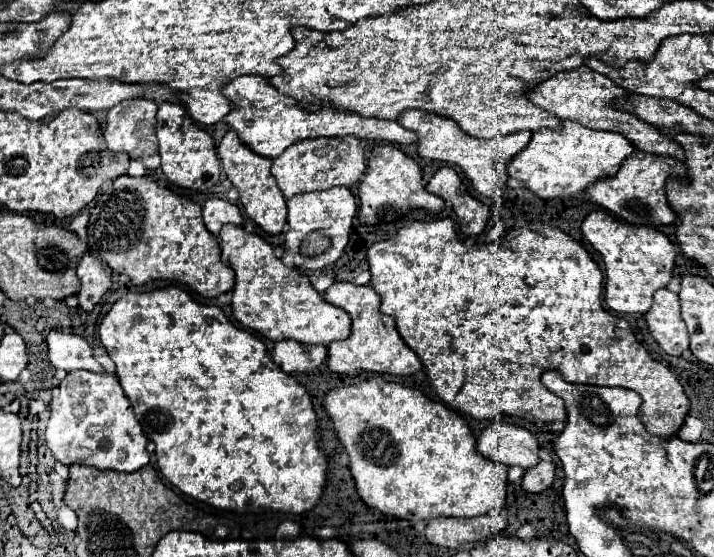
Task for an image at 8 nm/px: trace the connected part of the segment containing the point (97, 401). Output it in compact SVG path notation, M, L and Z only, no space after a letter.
M72 371L52 389L50 407L52 415L46 427L46 445L64 465L80 463L98 469L138 471L150 461L146 451L148 439L134 419L130 401L116 375L108 371Z

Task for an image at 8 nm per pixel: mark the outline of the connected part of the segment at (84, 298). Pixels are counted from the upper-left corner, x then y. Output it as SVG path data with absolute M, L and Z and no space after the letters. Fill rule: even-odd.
M88 251L78 261L78 277L82 281L82 287L80 287L80 293L78 293L78 301L80 301L78 305L84 311L92 311L92 307L112 287L110 273L104 269L102 261L98 261L98 257L94 257Z

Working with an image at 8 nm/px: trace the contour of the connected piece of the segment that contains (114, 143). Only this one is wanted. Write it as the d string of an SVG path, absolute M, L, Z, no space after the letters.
M136 97L136 99L126 99L112 109L108 109L106 115L106 131L104 139L110 151L124 151L130 155L130 159L138 159L144 163L146 169L156 169L160 167L160 157L158 155L158 137L156 137L156 109L158 103L152 99Z

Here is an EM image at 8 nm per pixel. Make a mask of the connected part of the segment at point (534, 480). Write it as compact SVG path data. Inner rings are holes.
M540 461L538 465L530 467L526 473L524 473L524 479L522 479L522 487L528 491L528 493L540 493L544 491L546 487L552 485L554 481L554 463L552 461Z

